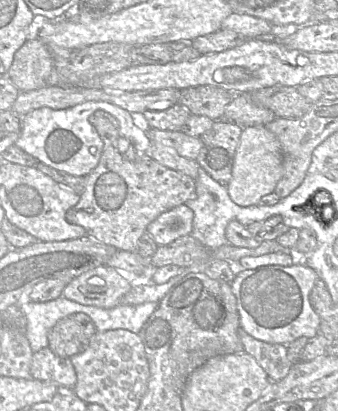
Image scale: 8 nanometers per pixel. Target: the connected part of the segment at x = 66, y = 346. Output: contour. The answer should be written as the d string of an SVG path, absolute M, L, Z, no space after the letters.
M84 313L61 318L48 332L48 347L63 358L83 352L97 333L92 319Z

